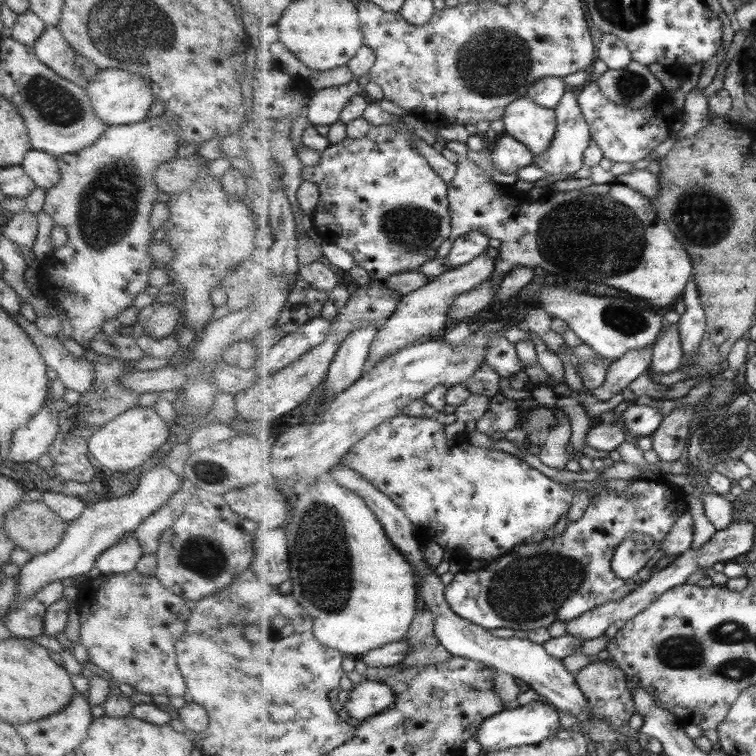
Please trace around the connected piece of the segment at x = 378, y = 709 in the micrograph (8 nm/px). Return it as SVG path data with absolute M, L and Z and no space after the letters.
M365 678L357 685L356 690L350 693L349 701L344 707L350 716L364 721L391 709L396 700L398 693L394 691L394 687Z

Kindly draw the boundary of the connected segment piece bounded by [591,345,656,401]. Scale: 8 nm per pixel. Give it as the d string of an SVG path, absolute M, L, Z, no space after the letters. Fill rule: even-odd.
M655 346L637 352L634 350L620 361L612 362L606 384L602 388L591 390L598 400L612 400L616 394L622 394L636 379L646 374L653 363Z

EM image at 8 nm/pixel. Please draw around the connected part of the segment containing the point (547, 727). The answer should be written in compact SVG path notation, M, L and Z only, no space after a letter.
M534 701L529 705L506 709L495 717L487 718L475 737L482 744L483 755L486 752L501 752L520 746L540 744L562 729L558 708L541 701Z

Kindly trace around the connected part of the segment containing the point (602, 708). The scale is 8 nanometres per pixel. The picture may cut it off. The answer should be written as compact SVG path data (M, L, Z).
M611 659L596 660L582 668L576 675L578 684L588 697L594 719L606 719L618 731L626 722L630 722L630 718L634 718L638 714L635 695L632 695L632 690L628 688L628 674Z

